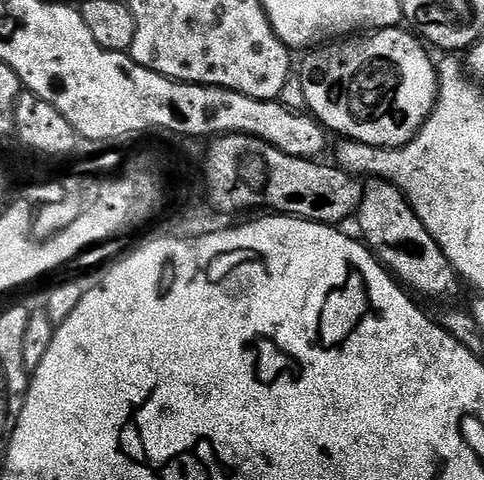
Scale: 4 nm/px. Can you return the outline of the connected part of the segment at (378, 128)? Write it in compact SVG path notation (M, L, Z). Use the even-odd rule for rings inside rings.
M405 27L379 28L369 34L342 38L337 42L318 46L302 64L300 79L309 115L331 133L377 148L400 148L408 143L430 116L438 101L438 70L430 61L427 45L413 31Z

